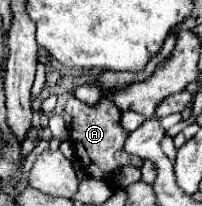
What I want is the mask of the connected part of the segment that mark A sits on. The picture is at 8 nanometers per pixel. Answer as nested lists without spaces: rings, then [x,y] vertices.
[[[103,96],[95,106],[89,106],[87,102],[79,102],[79,100],[69,100],[65,104],[65,110],[67,110],[67,114],[71,114],[71,136],[69,136],[71,144],[79,156],[79,160],[83,162],[85,170],[93,178],[107,180],[109,174],[113,174],[113,170],[123,164],[133,164],[133,166],[141,168],[143,160],[139,156],[129,156],[123,150],[127,132],[123,132],[123,128],[119,128],[121,110],[115,106],[115,102],[109,96]]]

